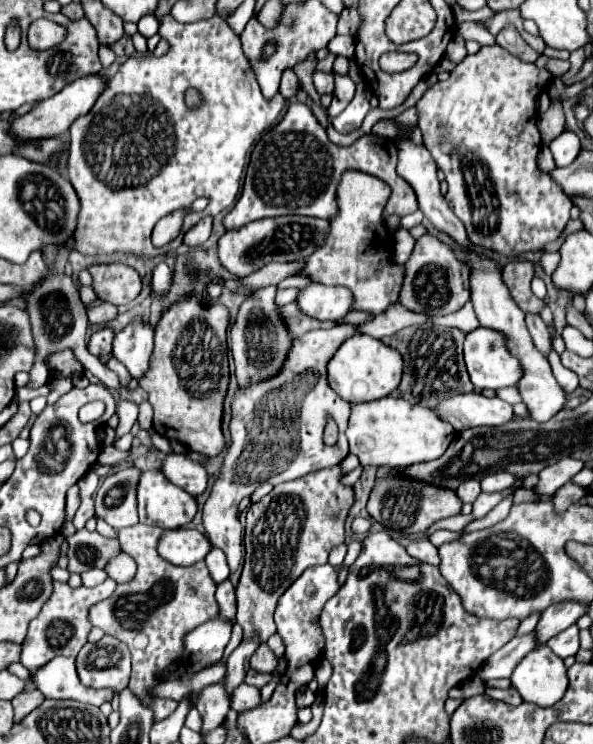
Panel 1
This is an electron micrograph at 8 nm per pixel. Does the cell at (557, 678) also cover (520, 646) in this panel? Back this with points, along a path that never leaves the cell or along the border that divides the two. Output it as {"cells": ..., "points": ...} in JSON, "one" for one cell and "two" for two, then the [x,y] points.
{"cells":"two","points":[[510,679],[511,675],[513,674],[513,671],[517,668],[517,665],[531,651],[537,650],[539,648],[539,644]]}

